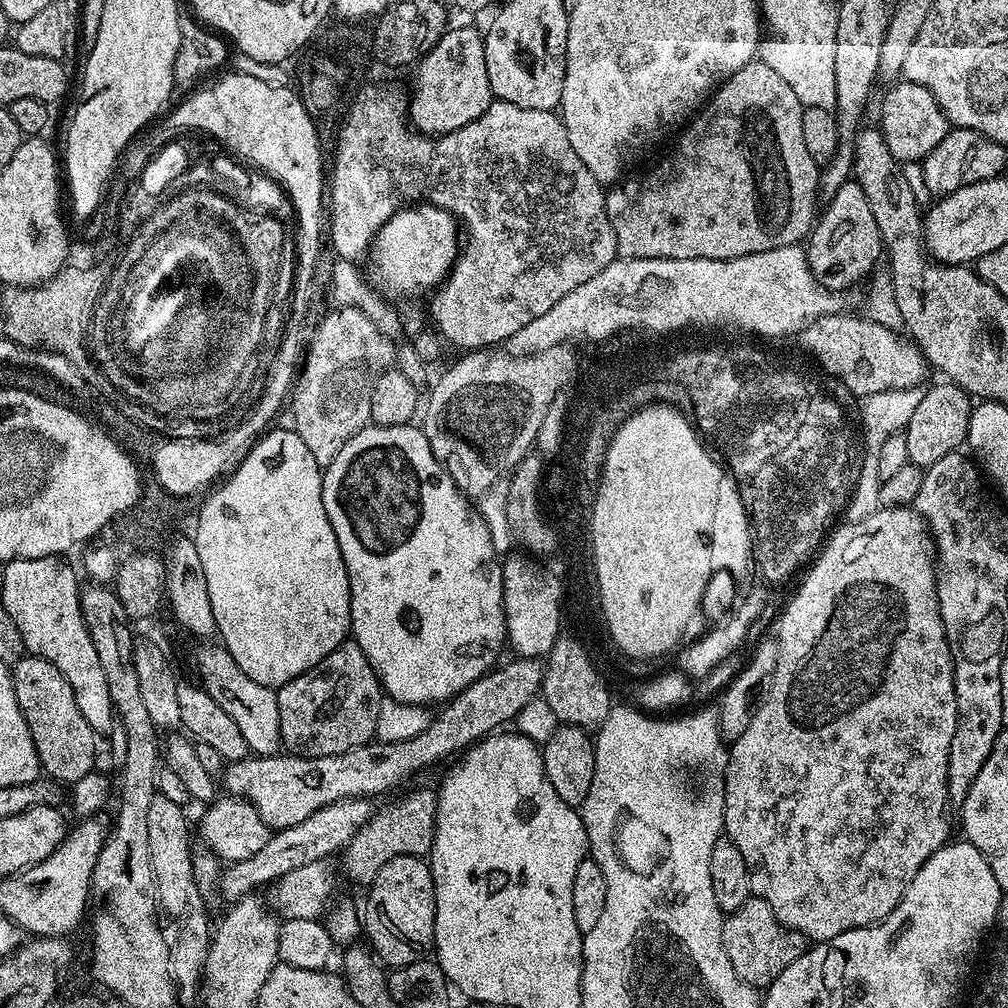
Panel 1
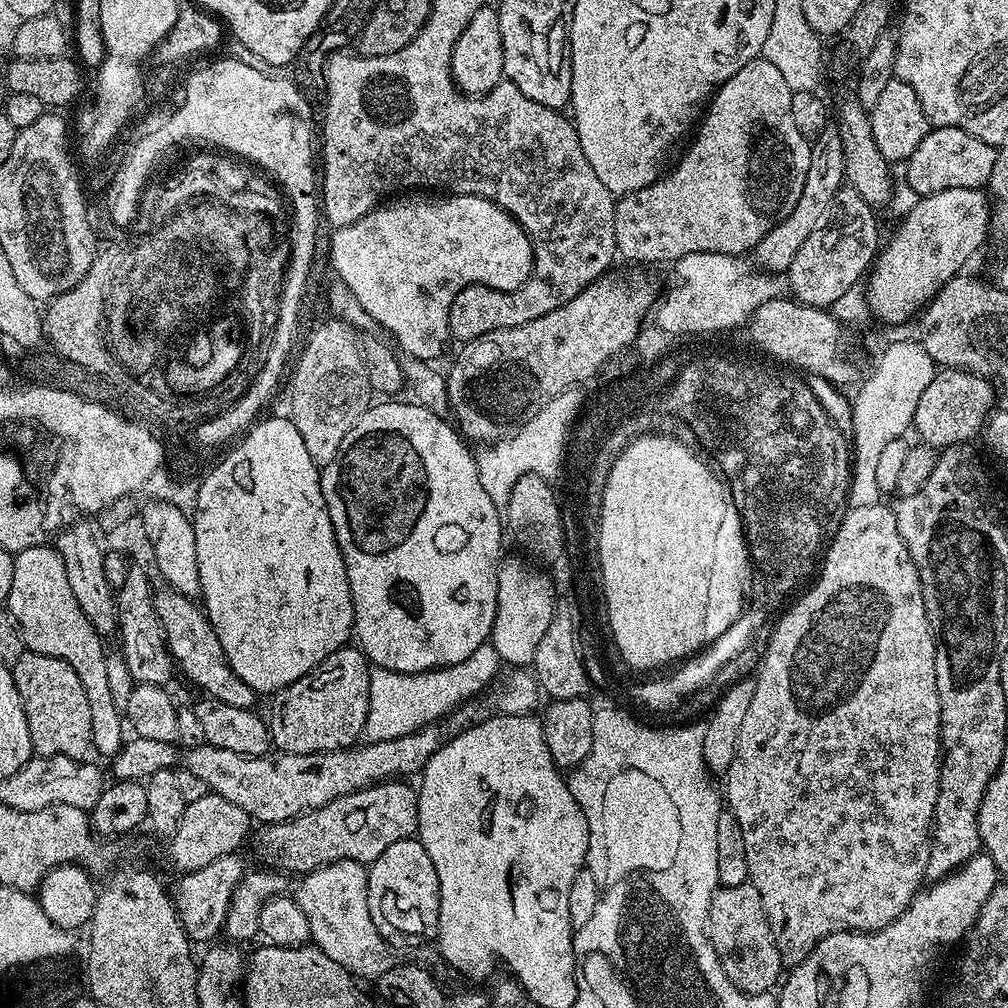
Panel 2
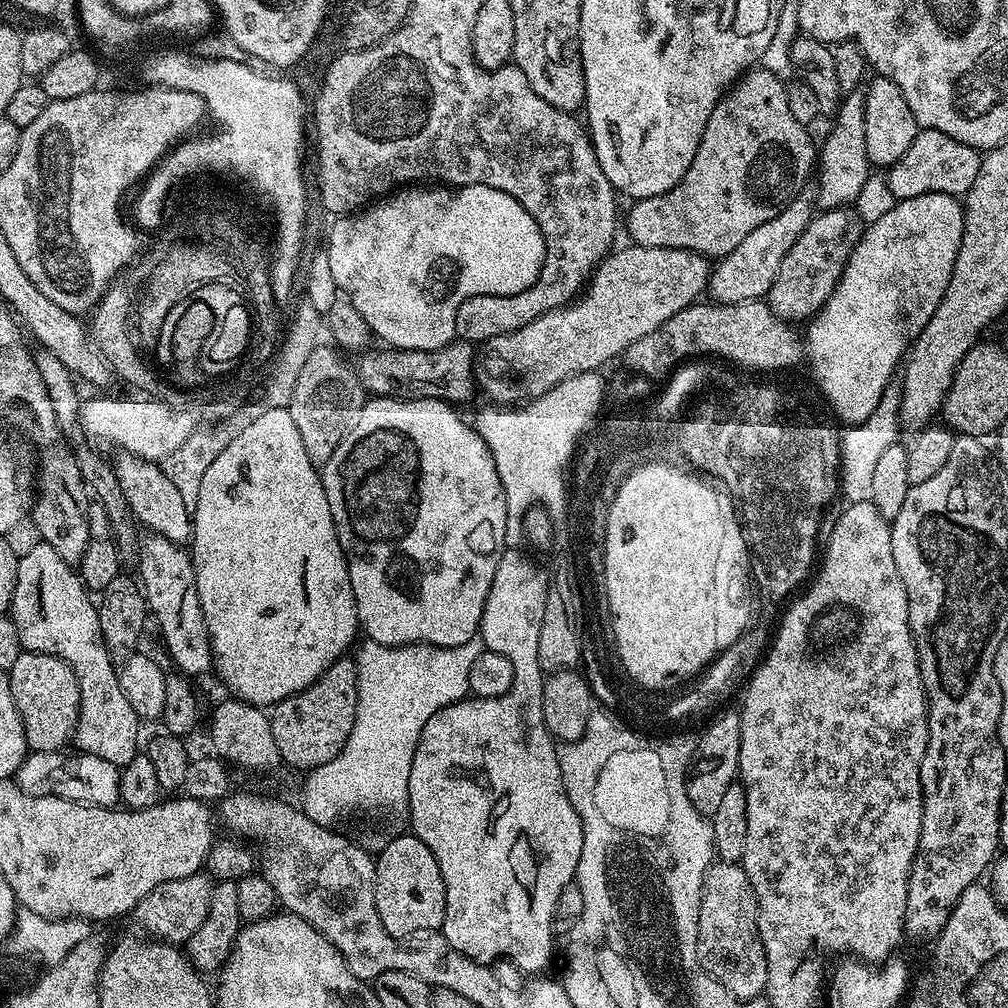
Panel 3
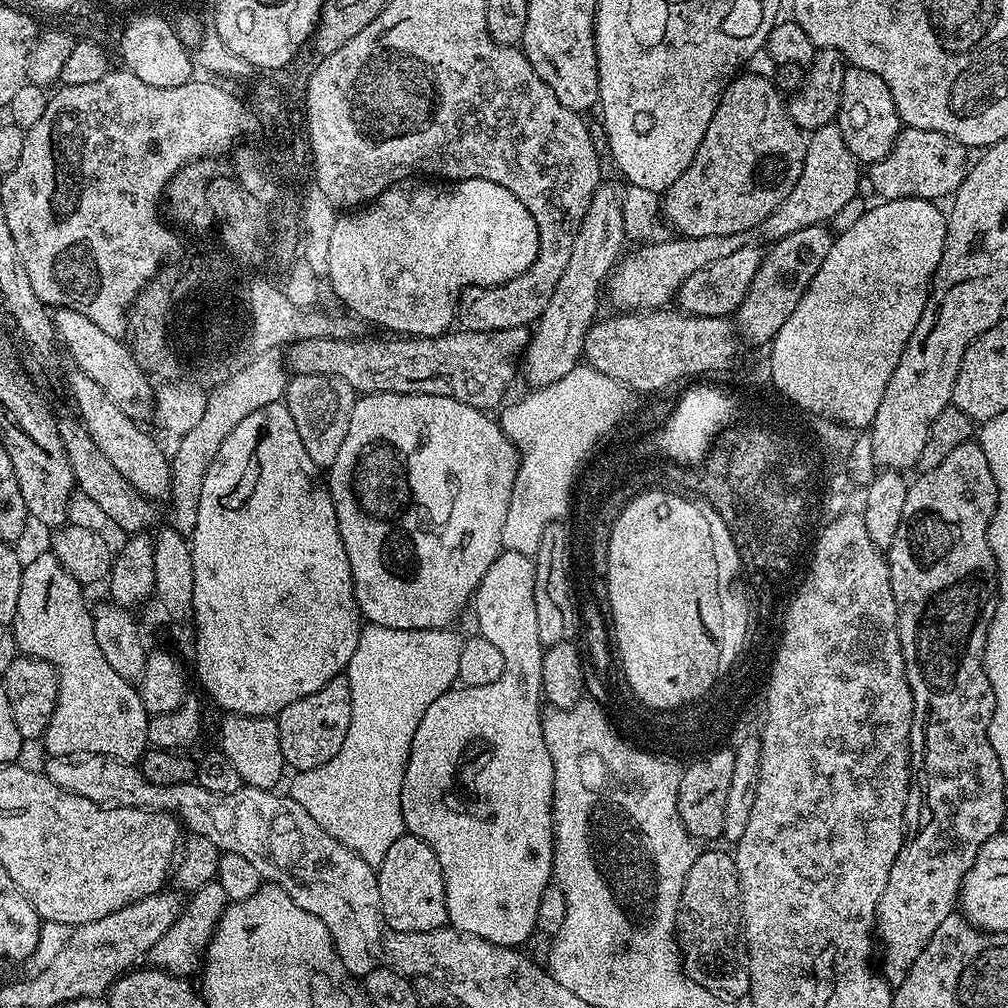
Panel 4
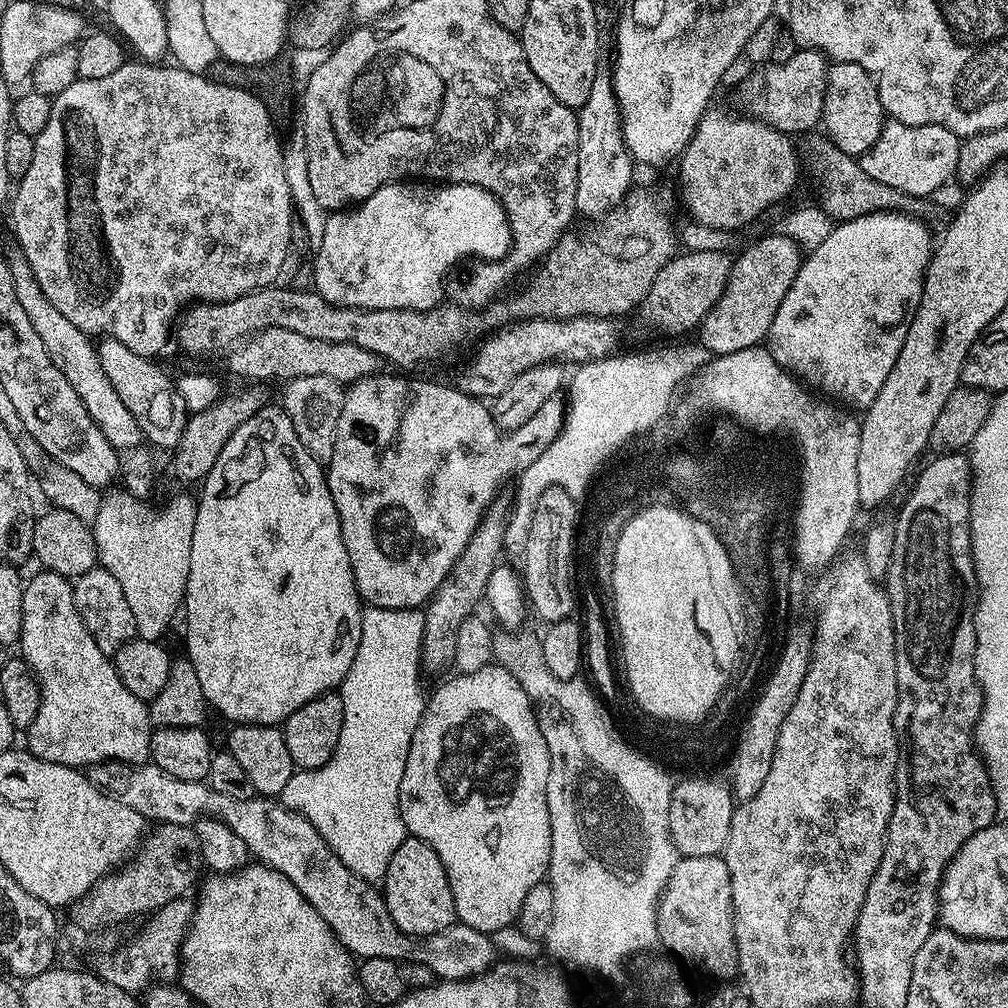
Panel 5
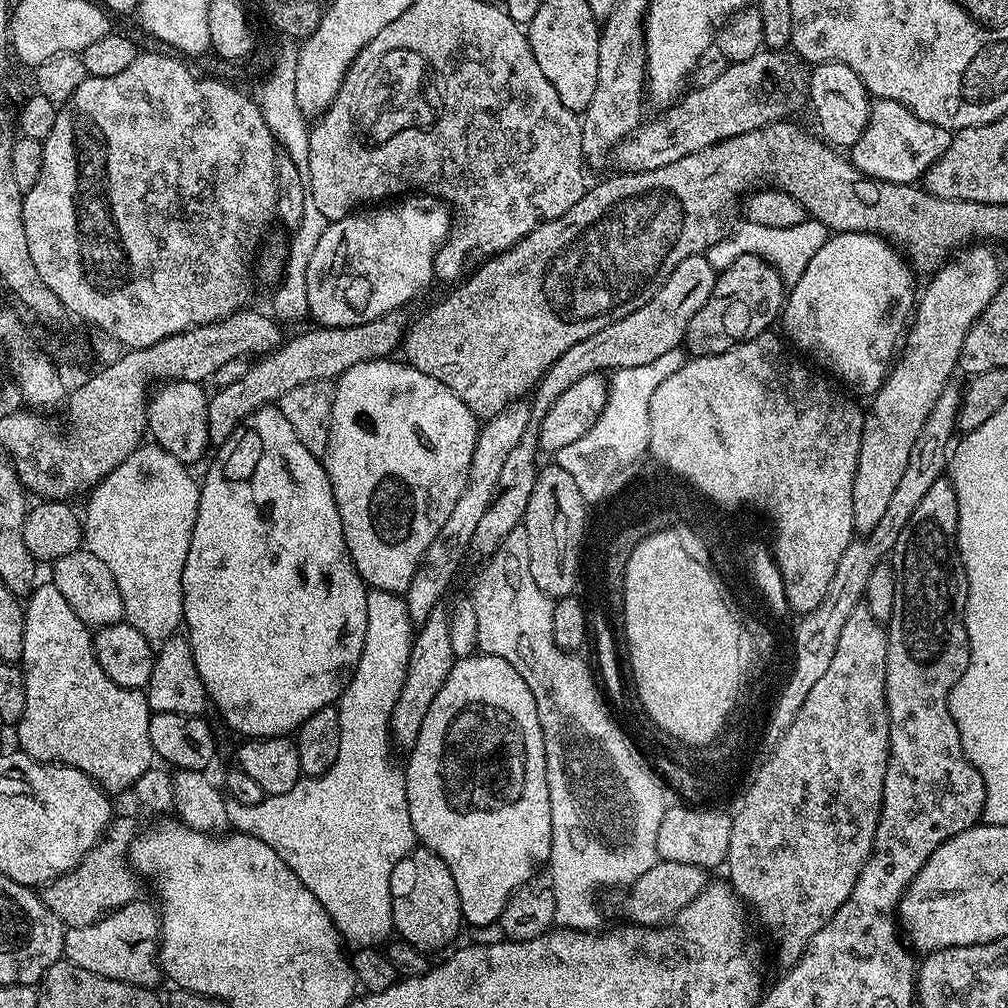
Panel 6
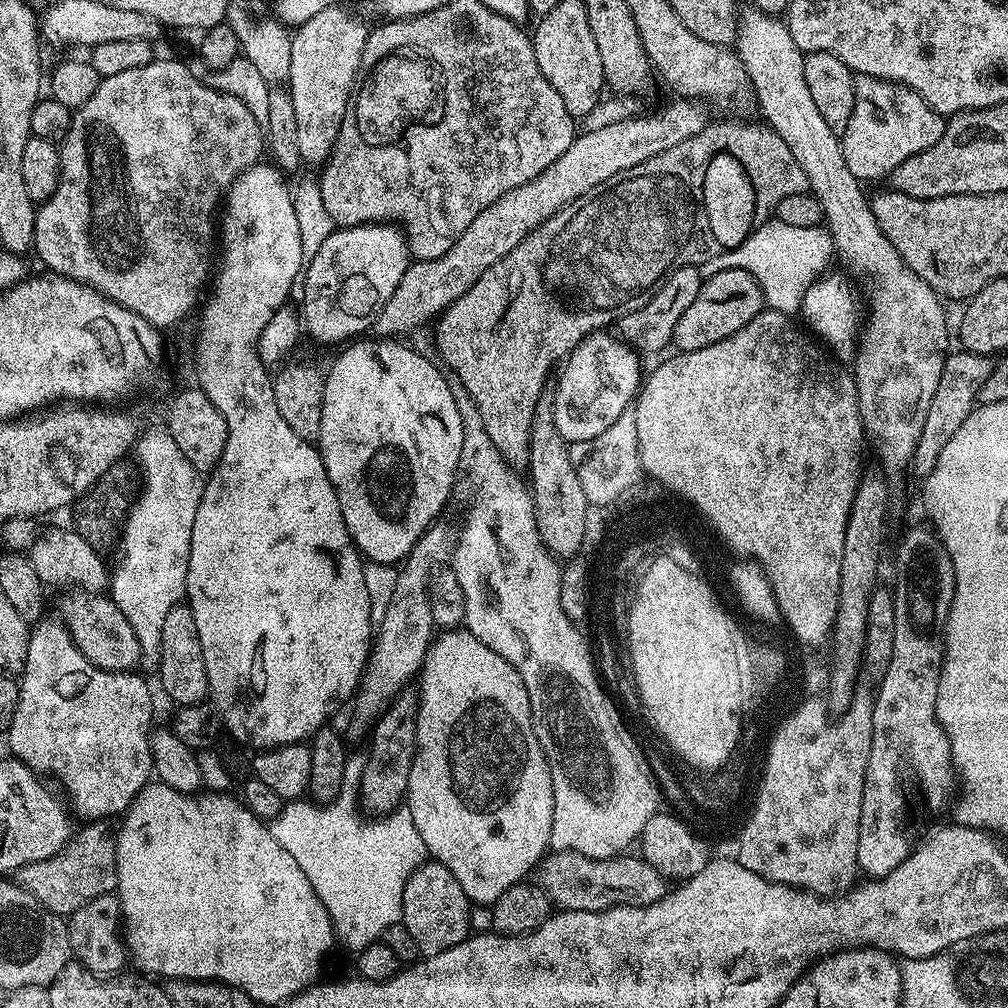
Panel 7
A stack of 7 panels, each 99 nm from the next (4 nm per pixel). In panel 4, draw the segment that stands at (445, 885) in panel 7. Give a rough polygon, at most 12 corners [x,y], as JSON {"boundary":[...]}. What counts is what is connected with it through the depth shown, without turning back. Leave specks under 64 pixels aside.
{"boundary":[[405,834],[376,874],[399,932],[448,924],[434,850]]}

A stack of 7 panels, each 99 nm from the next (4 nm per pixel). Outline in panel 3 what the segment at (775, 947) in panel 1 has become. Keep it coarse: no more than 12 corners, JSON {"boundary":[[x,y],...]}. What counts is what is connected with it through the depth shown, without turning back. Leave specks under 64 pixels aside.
{"boundary":[[712,863],[696,957],[735,1000],[768,986],[744,867]]}

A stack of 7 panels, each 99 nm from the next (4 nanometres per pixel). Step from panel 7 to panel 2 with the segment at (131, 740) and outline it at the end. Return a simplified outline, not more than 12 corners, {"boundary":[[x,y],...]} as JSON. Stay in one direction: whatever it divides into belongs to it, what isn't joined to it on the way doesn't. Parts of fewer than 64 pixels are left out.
{"boundary":[[55,547],[15,553],[7,607],[27,651],[62,658],[90,698],[92,746],[124,747],[105,641]]}

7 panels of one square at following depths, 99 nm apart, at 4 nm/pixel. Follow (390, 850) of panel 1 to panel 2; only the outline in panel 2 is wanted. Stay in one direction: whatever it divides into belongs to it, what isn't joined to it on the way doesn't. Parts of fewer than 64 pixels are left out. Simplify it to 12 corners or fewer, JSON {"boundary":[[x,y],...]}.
{"boundary":[[393,778],[284,824],[250,848],[285,873],[372,864],[417,835],[417,789]]}

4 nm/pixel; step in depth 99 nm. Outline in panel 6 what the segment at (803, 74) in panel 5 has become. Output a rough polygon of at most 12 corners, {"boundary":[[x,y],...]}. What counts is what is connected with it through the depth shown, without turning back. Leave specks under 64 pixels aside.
{"boundary":[[761,50],[685,91],[614,149],[658,170],[785,119],[791,51]]}

